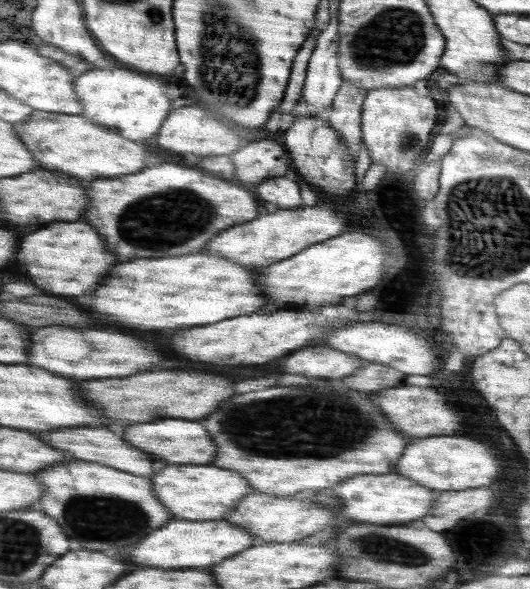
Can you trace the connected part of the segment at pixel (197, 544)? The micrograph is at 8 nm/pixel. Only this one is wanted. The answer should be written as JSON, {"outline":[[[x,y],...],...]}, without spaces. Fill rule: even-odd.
{"outline":[[[175,520],[165,528],[159,528],[159,532],[155,532],[151,538],[143,540],[133,552],[133,562],[141,568],[201,568],[219,564],[225,558],[235,556],[251,546],[255,546],[255,536],[225,520]]]}

